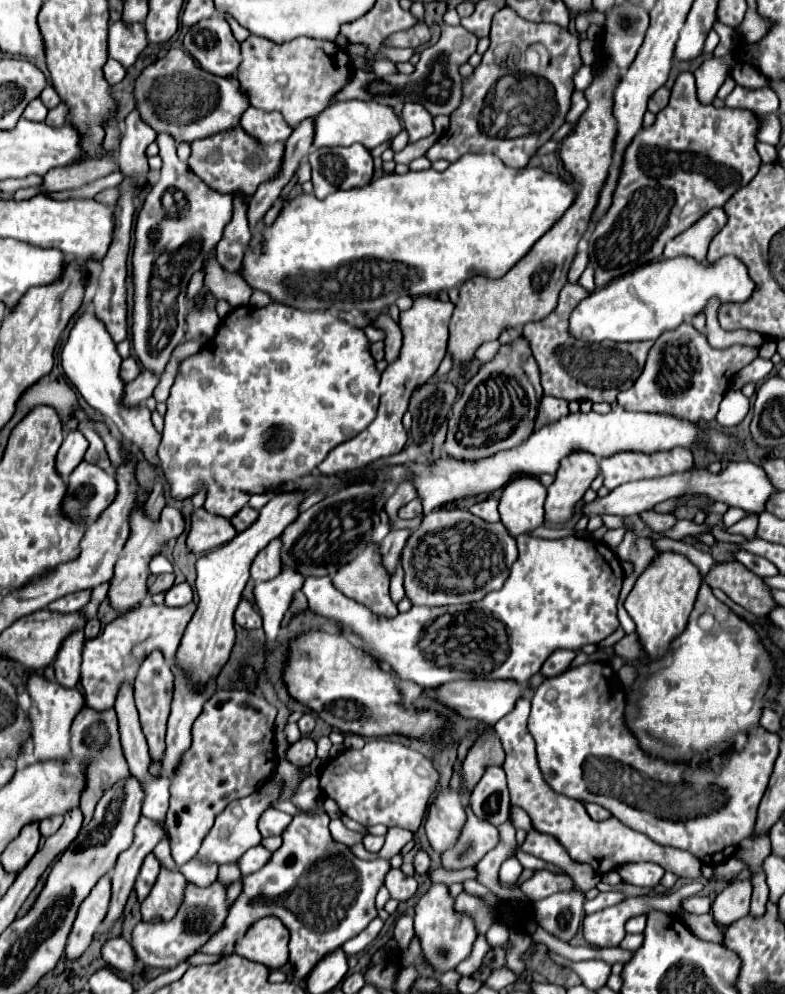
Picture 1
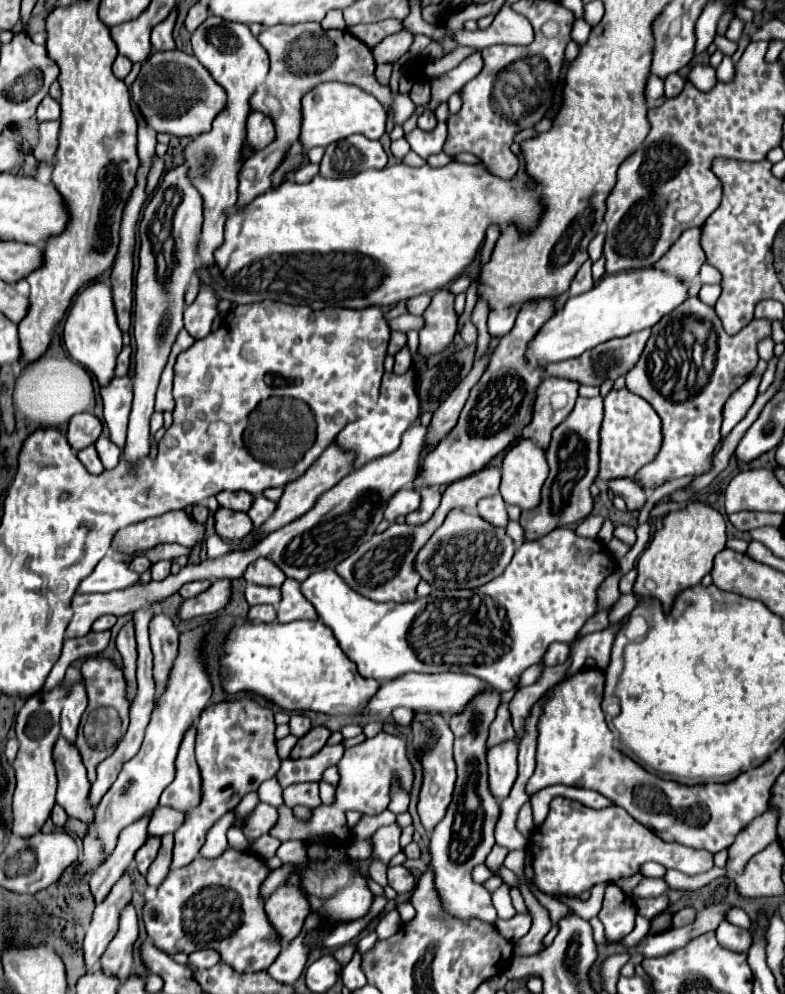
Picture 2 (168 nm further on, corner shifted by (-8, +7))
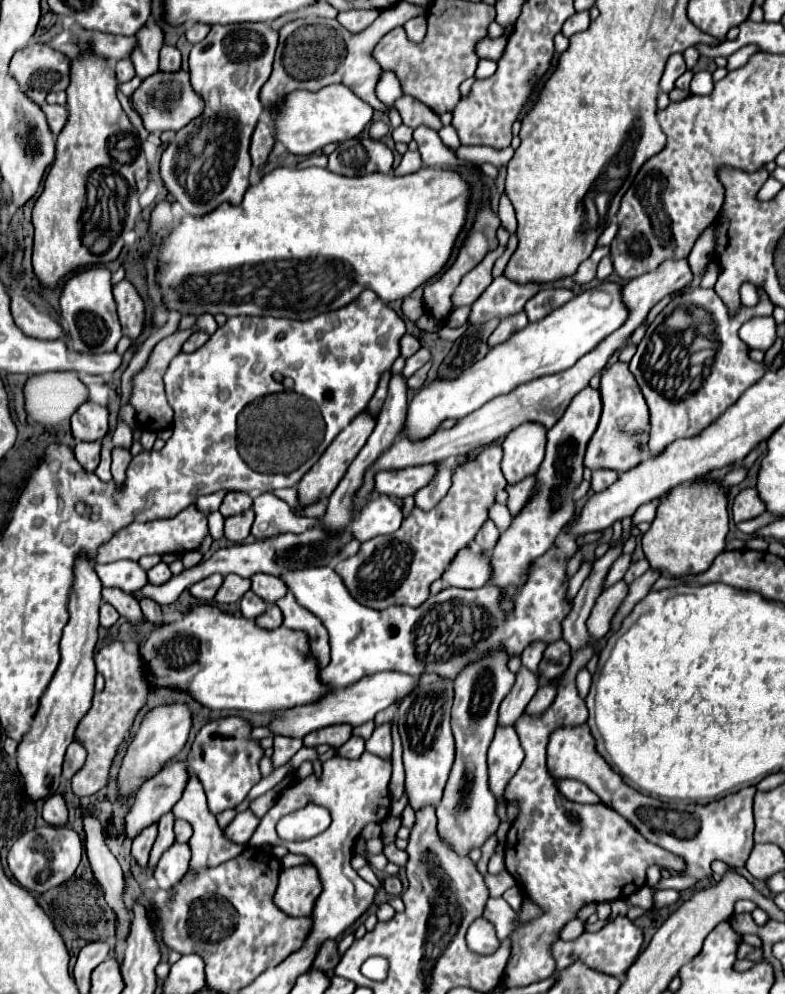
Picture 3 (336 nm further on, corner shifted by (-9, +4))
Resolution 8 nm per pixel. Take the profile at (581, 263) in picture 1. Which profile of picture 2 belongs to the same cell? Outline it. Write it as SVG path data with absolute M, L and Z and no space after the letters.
M598 233L588 245L588 255L592 261L598 261L602 257L602 245L604 245L604 233Z

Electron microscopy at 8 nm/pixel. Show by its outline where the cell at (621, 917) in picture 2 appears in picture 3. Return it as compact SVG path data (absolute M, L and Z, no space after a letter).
M615 918L611 924L607 924L599 932L585 932L583 936L579 936L573 942L559 940L555 944L555 960L557 960L557 966L561 966L561 968L567 968L567 964L571 964L573 960L581 960L587 968L621 978L627 974L627 970L637 960L643 940L645 940L643 930L639 926L635 926L629 918Z

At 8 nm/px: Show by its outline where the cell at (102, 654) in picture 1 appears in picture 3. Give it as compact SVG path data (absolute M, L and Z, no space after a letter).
M229 574L229 576L225 576L225 582L223 582L223 586L219 588L219 592L217 592L217 596L215 596L215 602L219 602L219 604L233 604L233 602L237 602L249 588L251 588L251 580L241 578L241 576L235 576L235 574Z

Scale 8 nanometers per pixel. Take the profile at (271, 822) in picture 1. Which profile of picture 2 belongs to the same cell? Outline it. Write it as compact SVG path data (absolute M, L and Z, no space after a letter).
M268 803L258 805L258 809L250 815L250 821L246 821L246 825L242 827L242 833L250 839L256 841L260 835L268 833L278 821L278 809L274 809Z

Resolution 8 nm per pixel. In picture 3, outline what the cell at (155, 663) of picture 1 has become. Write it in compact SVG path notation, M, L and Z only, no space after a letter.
M143 598L143 600L139 600L139 606L141 606L143 616L145 616L147 620L151 620L153 624L161 624L161 622L163 622L161 606L159 606L155 600L151 600L151 598Z

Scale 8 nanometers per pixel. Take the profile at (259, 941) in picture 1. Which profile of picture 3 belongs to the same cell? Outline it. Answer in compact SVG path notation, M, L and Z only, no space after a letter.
M313 864L283 868L275 904L279 904L279 908L289 916L309 916L321 892L323 884Z

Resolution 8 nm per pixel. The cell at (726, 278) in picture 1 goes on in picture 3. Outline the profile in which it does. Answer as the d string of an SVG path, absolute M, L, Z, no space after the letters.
M601 284L593 290L585 290L539 322L529 322L525 328L511 334L503 344L493 346L485 358L471 364L471 368L463 370L457 378L437 376L435 380L427 382L407 404L401 436L409 438L411 442L425 440L437 432L441 422L447 418L461 420L495 396L511 392L519 384L571 368L581 356L591 352L591 348L615 332L623 320L627 320L627 308L623 308L619 292L621 286L617 284Z

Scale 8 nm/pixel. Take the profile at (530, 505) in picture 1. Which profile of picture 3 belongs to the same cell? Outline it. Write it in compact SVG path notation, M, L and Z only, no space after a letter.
M525 422L507 434L503 442L503 476L507 482L515 484L525 476L531 476L539 470L543 462L543 444L547 428L537 422Z

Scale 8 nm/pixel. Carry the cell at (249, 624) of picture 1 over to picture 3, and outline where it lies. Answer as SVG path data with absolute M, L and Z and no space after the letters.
M273 604L273 606L269 606L261 616L255 618L255 624L261 626L261 628L267 628L267 630L275 630L275 628L279 628L279 626L283 624L283 614L281 614L281 610Z

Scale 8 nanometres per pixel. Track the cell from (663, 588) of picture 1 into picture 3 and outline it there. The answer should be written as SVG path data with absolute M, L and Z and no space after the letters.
M693 480L683 482L671 492L667 492L657 508L651 528L643 534L643 552L651 568L663 570L671 578L685 574L705 572L717 554L725 550L725 536L729 524L727 512L727 494L729 490L721 488L721 482L715 480Z

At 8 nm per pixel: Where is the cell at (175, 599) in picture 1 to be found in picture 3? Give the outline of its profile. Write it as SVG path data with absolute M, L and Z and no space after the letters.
M213 574L213 576L207 576L207 578L203 578L201 582L193 584L193 586L189 588L189 592L191 592L195 598L199 598L199 600L213 602L213 598L215 598L217 590L221 588L221 584L223 584L223 576L221 576L221 574Z

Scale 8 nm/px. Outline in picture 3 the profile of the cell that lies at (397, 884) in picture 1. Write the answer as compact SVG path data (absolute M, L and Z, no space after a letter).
M389 876L389 878L385 878L383 888L385 888L387 894L391 894L391 896L399 896L399 894L403 892L403 884L401 884L401 880L399 880L397 876Z

